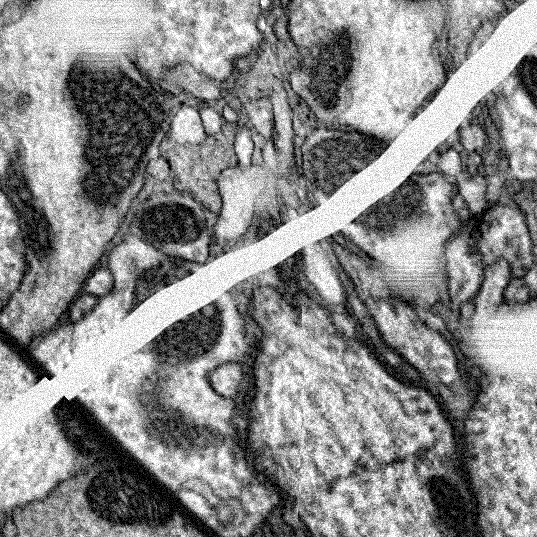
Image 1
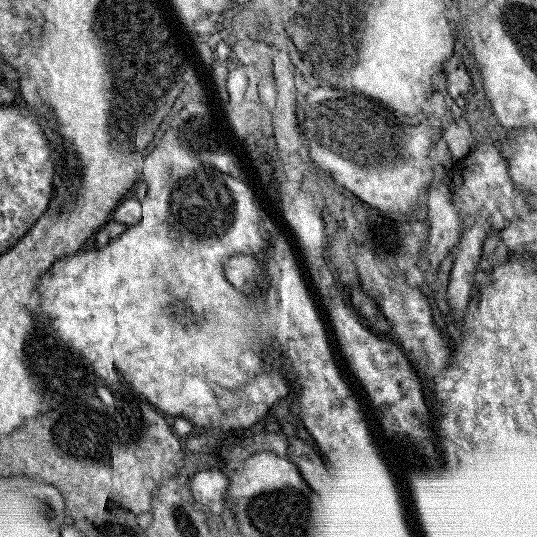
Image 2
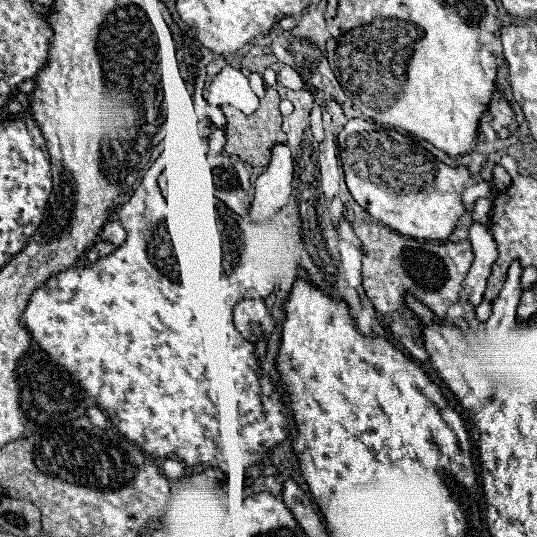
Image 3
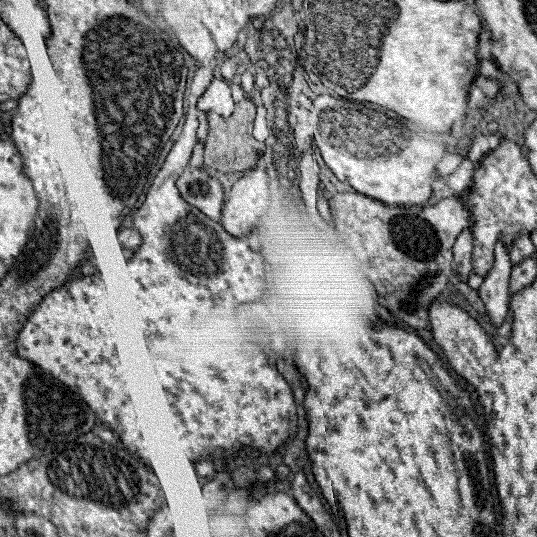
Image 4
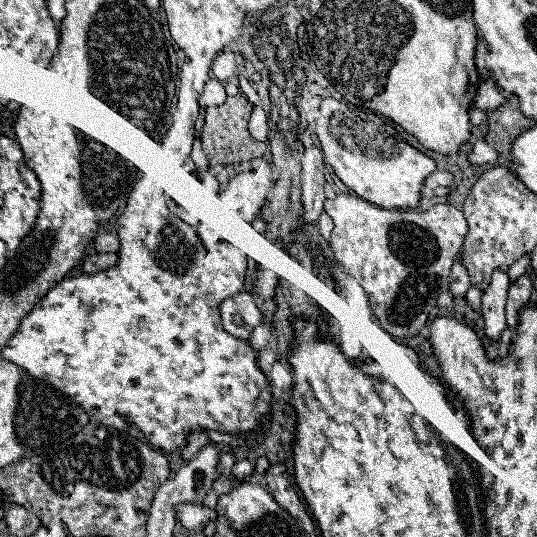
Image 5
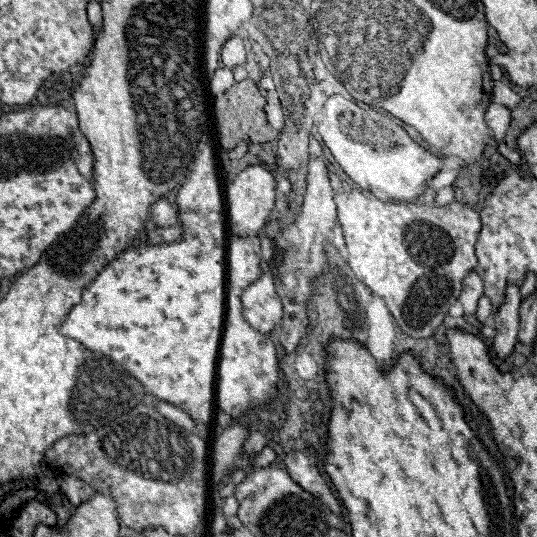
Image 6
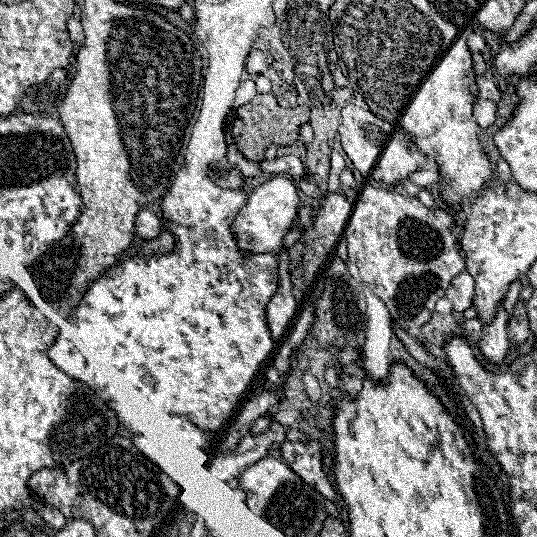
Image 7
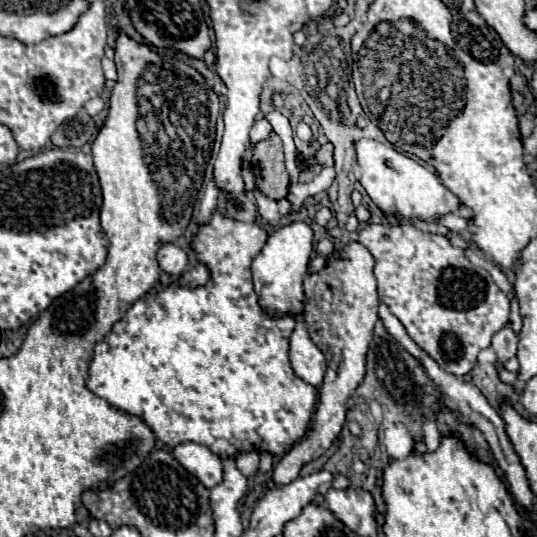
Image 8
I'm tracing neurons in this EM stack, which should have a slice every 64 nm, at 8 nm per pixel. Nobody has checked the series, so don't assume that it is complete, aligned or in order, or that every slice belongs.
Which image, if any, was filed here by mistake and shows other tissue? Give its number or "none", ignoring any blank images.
none

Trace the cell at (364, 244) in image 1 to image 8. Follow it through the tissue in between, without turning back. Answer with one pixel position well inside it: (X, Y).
(399, 186)

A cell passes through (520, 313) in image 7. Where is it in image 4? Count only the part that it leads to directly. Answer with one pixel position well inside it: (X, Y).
(522, 276)

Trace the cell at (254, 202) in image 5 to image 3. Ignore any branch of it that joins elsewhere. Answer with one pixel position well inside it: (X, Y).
(274, 187)

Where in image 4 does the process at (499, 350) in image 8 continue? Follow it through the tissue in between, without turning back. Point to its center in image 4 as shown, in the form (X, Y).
(462, 251)

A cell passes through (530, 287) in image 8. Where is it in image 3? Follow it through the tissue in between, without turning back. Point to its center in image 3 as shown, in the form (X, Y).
(523, 232)

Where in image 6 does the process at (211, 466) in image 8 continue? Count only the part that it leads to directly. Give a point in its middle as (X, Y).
(178, 415)

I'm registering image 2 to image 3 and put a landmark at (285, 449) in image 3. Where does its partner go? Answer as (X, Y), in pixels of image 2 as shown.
(288, 405)

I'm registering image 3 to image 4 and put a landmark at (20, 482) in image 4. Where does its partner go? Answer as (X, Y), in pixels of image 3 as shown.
(4, 464)

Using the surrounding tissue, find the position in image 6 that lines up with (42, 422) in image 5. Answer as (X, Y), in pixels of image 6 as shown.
(100, 393)

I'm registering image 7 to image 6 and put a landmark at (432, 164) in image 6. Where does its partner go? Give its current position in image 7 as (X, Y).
(422, 160)

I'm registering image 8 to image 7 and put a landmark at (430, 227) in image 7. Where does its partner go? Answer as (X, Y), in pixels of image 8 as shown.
(475, 271)

